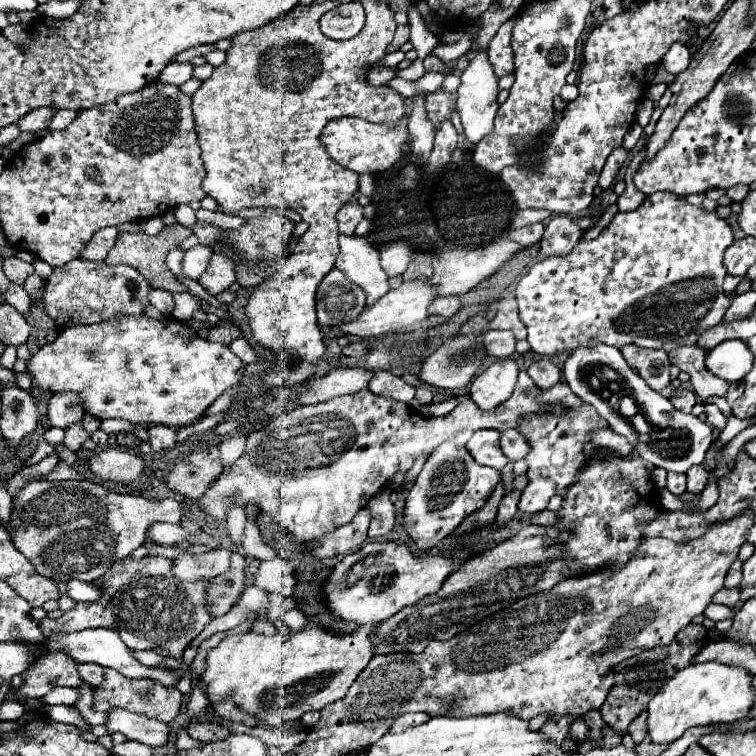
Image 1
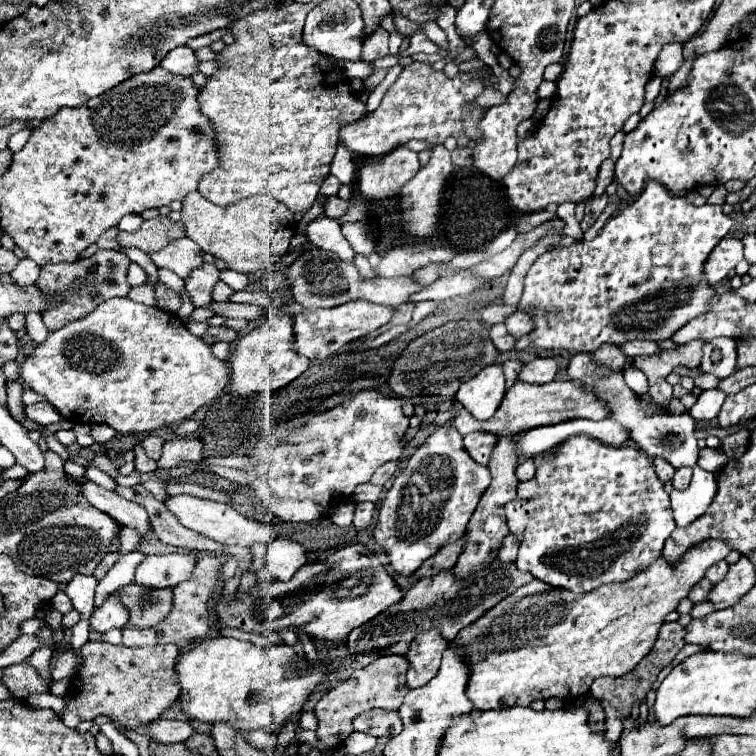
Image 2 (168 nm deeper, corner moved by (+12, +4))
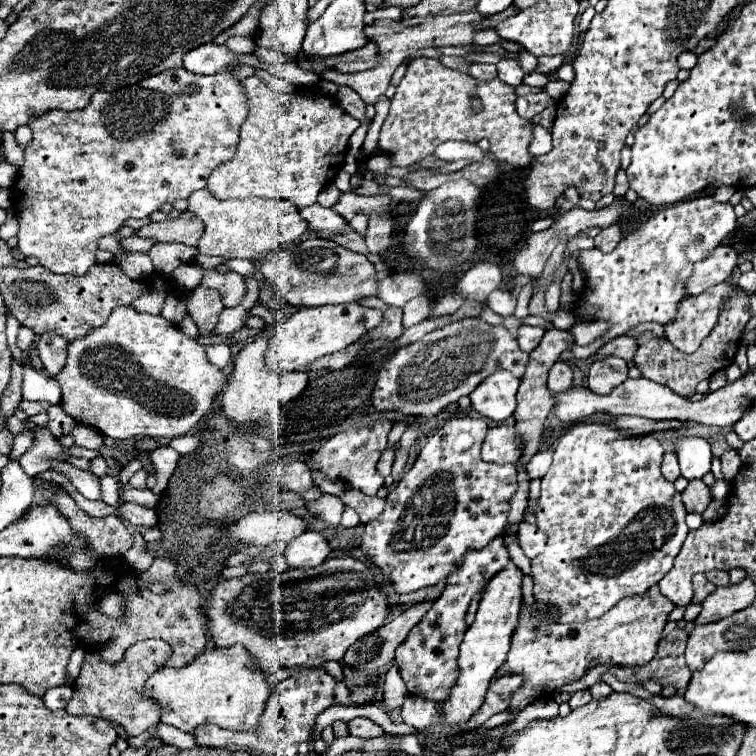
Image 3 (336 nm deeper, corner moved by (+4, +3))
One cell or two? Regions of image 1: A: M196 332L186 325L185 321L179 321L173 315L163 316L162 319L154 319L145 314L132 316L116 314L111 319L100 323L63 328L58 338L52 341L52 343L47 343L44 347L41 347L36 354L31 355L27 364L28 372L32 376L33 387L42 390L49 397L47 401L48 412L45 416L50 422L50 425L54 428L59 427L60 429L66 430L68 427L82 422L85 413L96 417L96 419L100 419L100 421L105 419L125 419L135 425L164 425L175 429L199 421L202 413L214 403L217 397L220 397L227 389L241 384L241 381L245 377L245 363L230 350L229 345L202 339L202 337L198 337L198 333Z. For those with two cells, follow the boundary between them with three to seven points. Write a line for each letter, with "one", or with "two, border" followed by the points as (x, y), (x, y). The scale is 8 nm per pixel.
A: two, border (48, 396), (71, 391), (82, 403), (85, 412)

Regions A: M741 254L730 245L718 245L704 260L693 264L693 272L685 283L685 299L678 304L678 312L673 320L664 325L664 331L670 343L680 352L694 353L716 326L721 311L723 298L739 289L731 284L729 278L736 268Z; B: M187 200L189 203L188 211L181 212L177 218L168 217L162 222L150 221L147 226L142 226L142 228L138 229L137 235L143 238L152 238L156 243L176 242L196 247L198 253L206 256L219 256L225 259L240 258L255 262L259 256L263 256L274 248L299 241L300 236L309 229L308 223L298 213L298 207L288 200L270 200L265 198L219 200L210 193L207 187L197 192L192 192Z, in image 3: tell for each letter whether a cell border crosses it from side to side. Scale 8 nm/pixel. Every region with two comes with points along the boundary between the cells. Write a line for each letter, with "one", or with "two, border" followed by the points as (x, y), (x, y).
A: two, border (728, 281), (715, 283), (699, 294), (685, 297)
B: two, border (188, 211), (190, 210), (202, 222), (204, 228), (196, 246)

